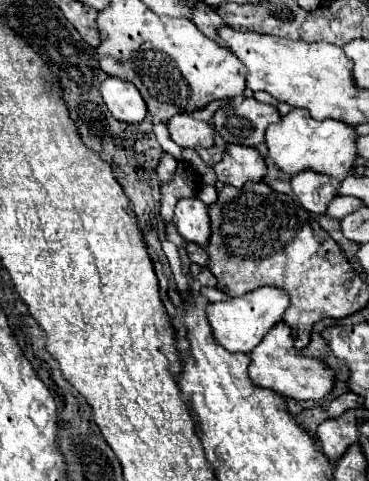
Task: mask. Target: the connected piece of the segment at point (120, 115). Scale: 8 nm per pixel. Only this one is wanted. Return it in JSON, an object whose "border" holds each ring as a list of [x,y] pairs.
{"border":[[[108,77],[100,89],[110,113],[118,121],[138,123],[146,117],[146,105],[140,91],[130,81],[122,81],[118,77]]]}

